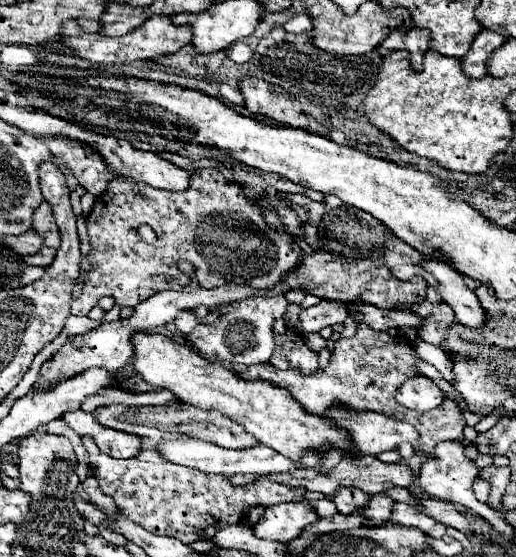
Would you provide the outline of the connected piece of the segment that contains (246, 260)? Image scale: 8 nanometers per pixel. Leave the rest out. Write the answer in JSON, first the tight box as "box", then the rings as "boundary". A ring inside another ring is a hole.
{"box":[71,168,301,316],"boundary":[[[203,168],[193,172],[191,186],[185,192],[155,190],[153,186],[143,186],[143,182],[131,182],[131,178],[113,178],[107,190],[97,196],[91,214],[87,216],[87,230],[91,240],[91,252],[87,260],[93,264],[89,272],[83,274],[83,292],[71,302],[71,314],[87,316],[87,312],[99,302],[101,296],[113,296],[119,306],[137,306],[155,292],[161,290],[181,290],[187,284],[187,274],[177,266],[179,260],[187,260],[197,268],[197,280],[205,288],[219,286],[221,282],[249,282],[253,288],[267,288],[279,282],[287,272],[291,272],[301,258],[301,248],[295,244],[293,236],[275,230],[265,222],[265,212],[257,200],[245,196],[245,188],[227,180],[219,170]],[[149,224],[155,234],[155,244],[145,244],[137,236],[137,226]]]}

